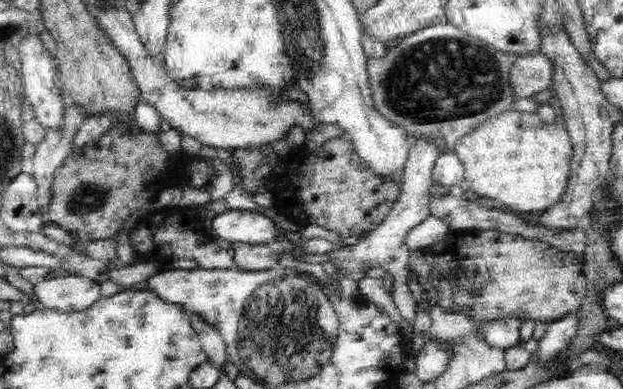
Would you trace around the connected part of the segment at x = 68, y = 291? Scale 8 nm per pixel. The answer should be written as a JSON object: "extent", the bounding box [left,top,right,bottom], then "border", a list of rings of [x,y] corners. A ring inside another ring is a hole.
{"extent":[35,268,101,313],"border":[[[58,268],[48,280],[35,286],[35,295],[45,309],[61,313],[82,312],[101,297],[101,285],[86,277],[69,275]]]}

